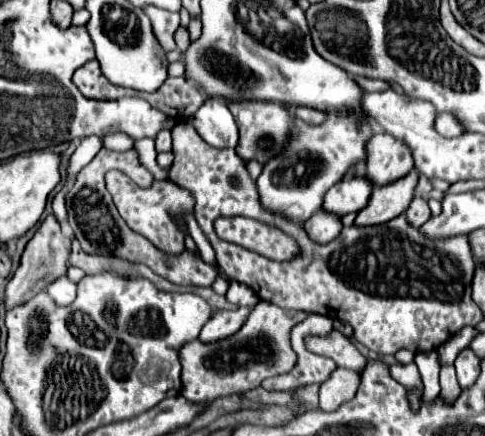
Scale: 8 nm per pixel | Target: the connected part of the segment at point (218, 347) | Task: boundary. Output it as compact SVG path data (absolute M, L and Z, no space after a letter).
M260 300L244 320L244 326L230 338L202 344L200 340L182 346L182 396L196 404L208 404L224 396L242 394L258 388L264 378L286 374L296 364L296 352L290 346L290 328L306 318L304 312L284 310L276 304Z

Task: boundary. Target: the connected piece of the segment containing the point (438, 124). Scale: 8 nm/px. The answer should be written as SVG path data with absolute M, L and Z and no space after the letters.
M438 114L434 122L434 130L444 138L454 138L464 132L452 114Z

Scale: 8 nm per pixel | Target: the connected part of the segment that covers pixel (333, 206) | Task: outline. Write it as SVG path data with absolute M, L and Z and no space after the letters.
M344 178L332 186L324 196L322 210L332 210L340 216L346 216L350 212L360 212L372 192L372 184L368 184L366 178Z

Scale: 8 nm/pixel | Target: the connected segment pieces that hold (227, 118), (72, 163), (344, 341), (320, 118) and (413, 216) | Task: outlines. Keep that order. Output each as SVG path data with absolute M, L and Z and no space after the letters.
M206 100L204 106L194 114L192 126L196 132L216 148L234 148L238 140L236 122L226 104L220 100Z
M88 136L80 142L80 146L74 150L74 154L68 160L68 168L66 168L66 176L72 180L72 176L76 176L94 156L96 152L102 148L102 140L98 136Z
M332 330L326 336L306 336L305 344L314 354L332 358L340 368L350 368L360 372L364 366L364 356L358 352L356 346L352 346L352 340L338 334L338 330Z
M296 106L296 108L294 108L294 114L296 114L302 122L312 124L312 126L318 126L318 124L324 124L324 122L326 122L326 114L324 114L324 112L318 112L318 110L312 110L312 108Z
M414 198L406 210L406 218L408 222L412 222L414 226L422 226L428 218L430 218L430 208L426 204L426 200L422 198Z

